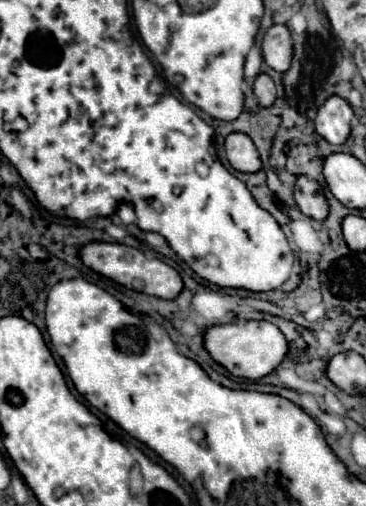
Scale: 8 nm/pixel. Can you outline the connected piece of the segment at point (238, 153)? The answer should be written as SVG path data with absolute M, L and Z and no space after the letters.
M231 133L225 139L225 153L233 169L243 173L255 173L261 169L259 153L253 141L245 133Z

